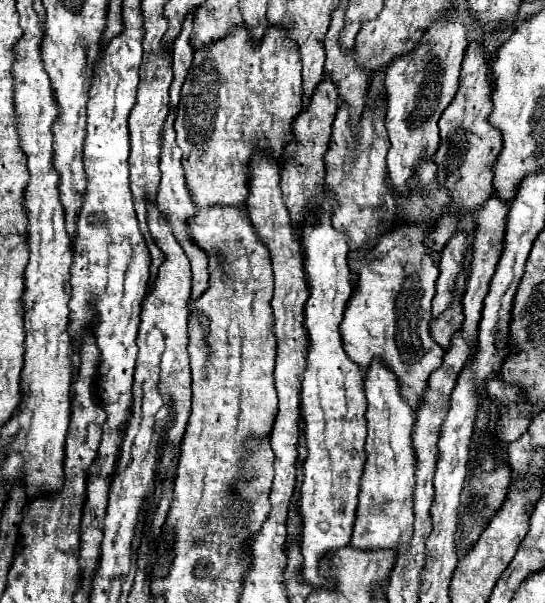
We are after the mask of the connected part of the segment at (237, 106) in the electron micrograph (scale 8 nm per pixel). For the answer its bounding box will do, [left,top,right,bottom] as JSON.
[176,25,302,207]

